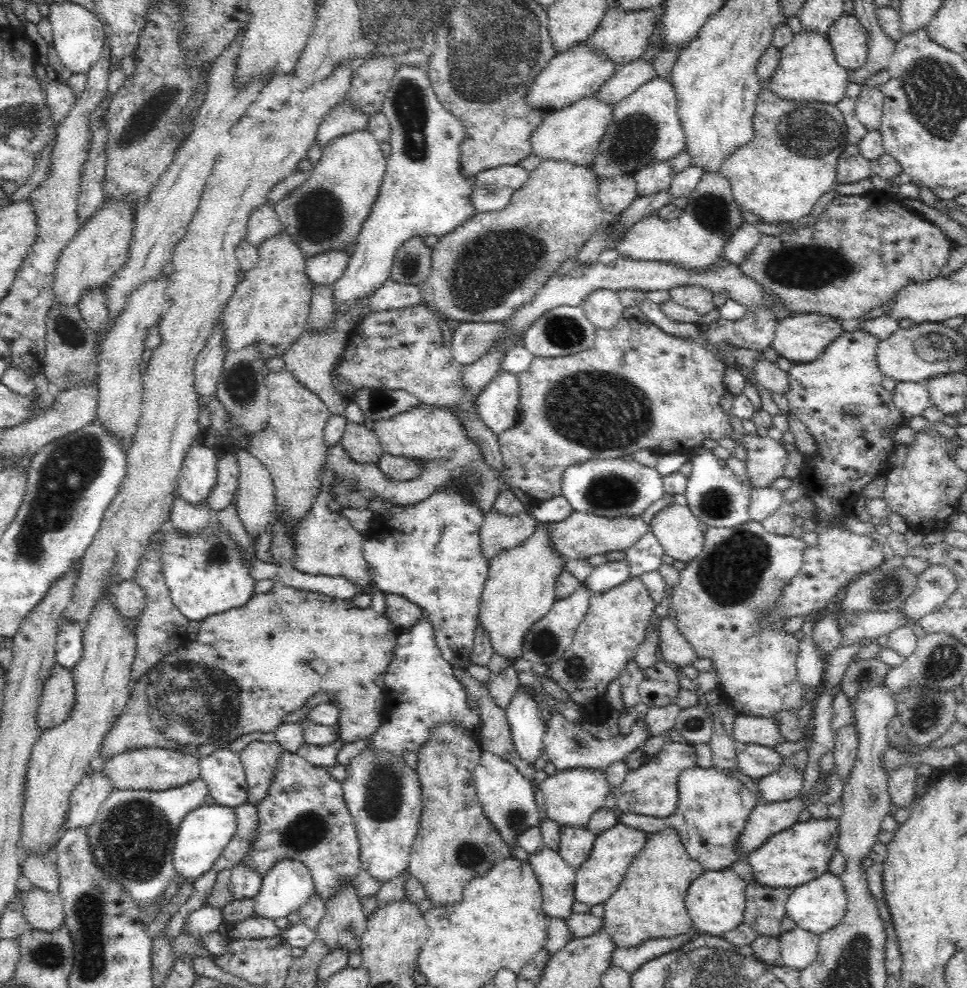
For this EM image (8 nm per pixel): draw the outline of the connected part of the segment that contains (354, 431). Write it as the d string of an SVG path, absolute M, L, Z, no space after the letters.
M349 421L340 441L345 454L353 462L377 464L380 456L385 454L373 429L366 427L364 422L354 423Z

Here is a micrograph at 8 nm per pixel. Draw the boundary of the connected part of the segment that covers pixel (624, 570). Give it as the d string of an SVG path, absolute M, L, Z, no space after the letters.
M626 559L621 561L606 561L590 571L588 577L582 582L592 595L608 592L608 590L629 580L629 567Z

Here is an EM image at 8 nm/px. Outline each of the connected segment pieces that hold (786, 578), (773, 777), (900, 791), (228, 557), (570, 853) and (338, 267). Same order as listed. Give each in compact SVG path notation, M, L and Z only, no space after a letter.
M752 520L734 528L709 527L703 535L701 553L696 559L685 562L686 567L679 572L680 580L672 586L666 618L676 620L676 628L690 644L696 658L712 662L721 702L732 705L737 715L773 717L784 711L798 713L802 706L813 707L821 691L816 686L804 688L798 680L796 661L800 655L800 640L783 628L790 617L778 622L766 621L782 598L784 588L799 574L806 543L791 534L772 534L763 523Z
M783 764L772 774L763 775L758 781L758 787L764 797L764 802L780 802L796 799L804 784L804 770L793 764Z
M902 765L889 772L889 795L891 804L900 808L911 808L916 794L916 766Z
M170 521L164 522L161 563L164 569L166 585L170 590L176 609L184 614L188 621L202 621L208 616L224 613L243 606L250 598L255 582L245 568L244 560L255 560L246 550L232 541L223 529L219 533L184 537L178 533Z
M562 827L559 854L573 869L590 858L597 836L584 827Z
M346 251L327 252L306 259L304 271L312 286L327 287L333 285L343 275L348 261Z

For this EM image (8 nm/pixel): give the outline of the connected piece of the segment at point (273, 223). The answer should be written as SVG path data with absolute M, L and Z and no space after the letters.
M267 202L251 214L248 222L247 241L252 246L258 248L264 241L282 233L279 216Z

